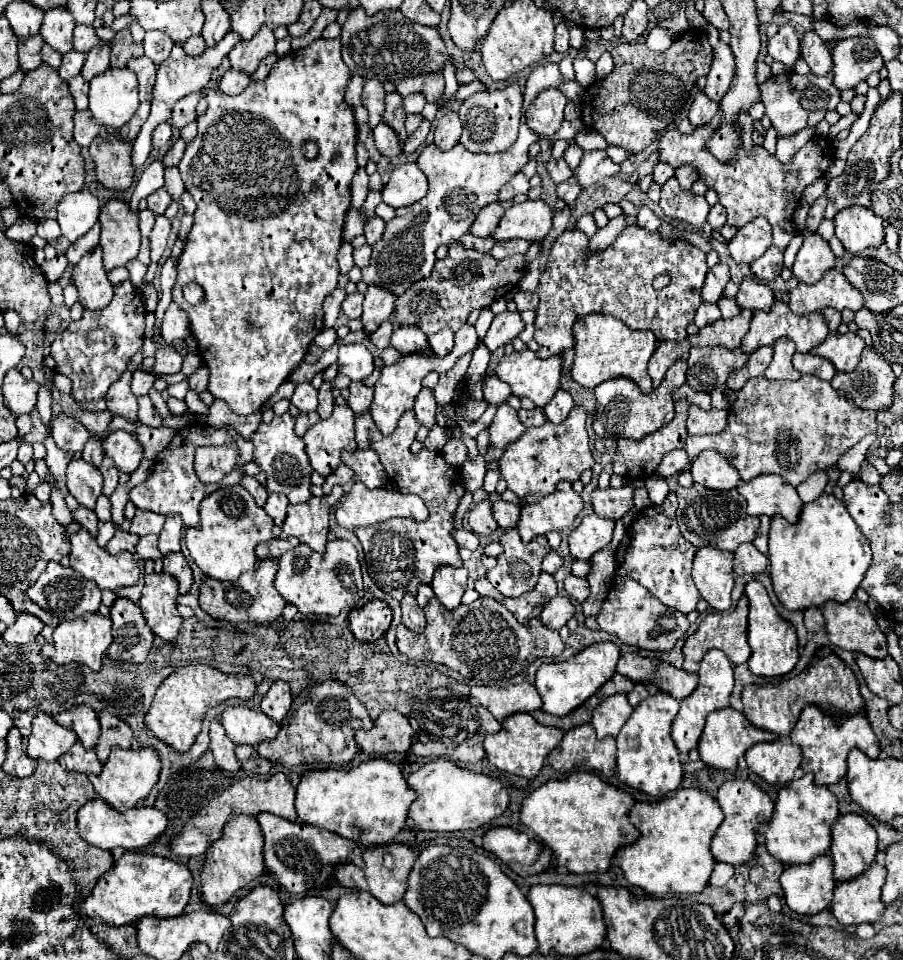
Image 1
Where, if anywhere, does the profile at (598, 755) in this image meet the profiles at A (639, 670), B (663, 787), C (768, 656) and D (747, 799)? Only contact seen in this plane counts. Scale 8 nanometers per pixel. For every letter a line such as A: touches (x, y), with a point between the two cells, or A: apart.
A: apart
B: touches (616, 755)
C: apart
D: apart

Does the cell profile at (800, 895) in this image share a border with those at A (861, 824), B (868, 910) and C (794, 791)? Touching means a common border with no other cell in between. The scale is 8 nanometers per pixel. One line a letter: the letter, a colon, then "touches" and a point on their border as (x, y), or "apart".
A: touches (833, 867)
B: touches (832, 895)
C: touches (807, 863)

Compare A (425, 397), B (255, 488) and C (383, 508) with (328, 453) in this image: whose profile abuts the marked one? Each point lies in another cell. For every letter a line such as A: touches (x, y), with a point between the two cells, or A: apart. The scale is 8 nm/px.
A: apart
B: apart
C: apart

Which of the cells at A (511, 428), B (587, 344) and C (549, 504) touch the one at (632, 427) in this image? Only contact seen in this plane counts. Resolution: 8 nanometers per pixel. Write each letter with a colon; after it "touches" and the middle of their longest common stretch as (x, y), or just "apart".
A: apart
B: touches (631, 381)
C: apart

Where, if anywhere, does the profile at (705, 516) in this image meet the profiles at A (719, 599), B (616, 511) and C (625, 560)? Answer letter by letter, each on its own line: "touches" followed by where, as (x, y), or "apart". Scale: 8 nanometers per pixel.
A: touches (715, 548)
B: apart
C: touches (680, 529)

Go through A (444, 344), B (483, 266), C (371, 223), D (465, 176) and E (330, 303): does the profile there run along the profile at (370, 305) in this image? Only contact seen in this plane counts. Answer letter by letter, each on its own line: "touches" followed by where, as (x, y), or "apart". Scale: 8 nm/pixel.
A: apart
B: touches (394, 304)
C: apart
D: touches (383, 289)
E: apart

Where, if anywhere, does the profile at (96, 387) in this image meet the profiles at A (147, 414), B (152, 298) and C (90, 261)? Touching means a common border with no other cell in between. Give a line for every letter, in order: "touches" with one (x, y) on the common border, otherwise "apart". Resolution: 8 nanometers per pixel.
A: apart
B: touches (142, 299)
C: touches (102, 307)

